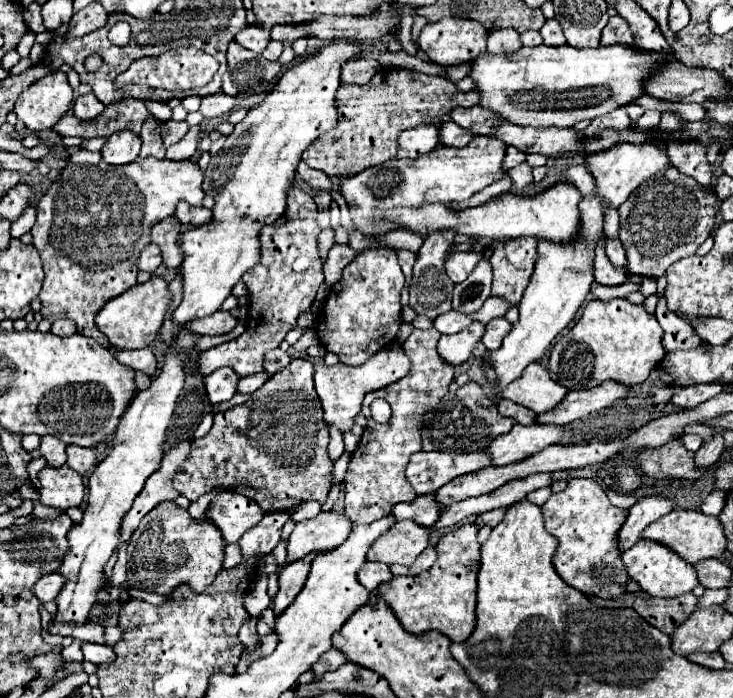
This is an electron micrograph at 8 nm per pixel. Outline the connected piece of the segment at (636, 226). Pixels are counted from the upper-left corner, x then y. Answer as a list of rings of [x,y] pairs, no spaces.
[[[668,167],[662,175],[640,183],[636,191],[620,205],[620,231],[618,237],[626,249],[628,271],[642,277],[662,277],[666,269],[682,257],[694,255],[696,249],[710,237],[716,219],[716,197],[710,189]]]

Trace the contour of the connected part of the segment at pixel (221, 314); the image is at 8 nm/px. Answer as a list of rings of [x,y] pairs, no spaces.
[[[216,311],[208,317],[194,319],[186,325],[186,331],[196,333],[196,335],[224,335],[232,331],[236,325],[236,319],[228,311]]]

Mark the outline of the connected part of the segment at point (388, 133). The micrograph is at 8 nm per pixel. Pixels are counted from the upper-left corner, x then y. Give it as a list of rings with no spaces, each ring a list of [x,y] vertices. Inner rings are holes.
[[[380,69],[370,83],[366,85],[340,85],[336,93],[336,107],[338,107],[338,123],[332,131],[320,135],[302,155],[302,159],[318,171],[324,171],[328,177],[352,177],[368,167],[380,165],[396,155],[396,135],[404,129],[416,127],[424,121],[430,121],[434,117],[442,119],[442,115],[448,115],[456,105],[462,107],[474,107],[480,103],[478,91],[462,93],[456,83],[444,79],[444,77],[430,77],[424,73],[408,71],[408,69]]]

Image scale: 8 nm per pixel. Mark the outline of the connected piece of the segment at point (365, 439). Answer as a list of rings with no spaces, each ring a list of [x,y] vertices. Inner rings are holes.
[[[414,329],[414,333],[402,343],[404,353],[412,359],[412,371],[408,377],[380,389],[372,391],[362,401],[362,413],[368,419],[368,427],[362,433],[362,439],[358,443],[358,449],[352,453],[352,461],[346,473],[344,489],[346,489],[346,517],[354,525],[368,525],[374,519],[386,517],[388,511],[402,501],[414,501],[418,495],[412,489],[412,485],[406,479],[406,465],[410,461],[410,455],[420,451],[420,419],[426,413],[426,409],[432,409],[440,403],[440,399],[448,393],[448,385],[454,379],[454,367],[448,367],[442,363],[442,359],[436,355],[436,343],[440,339],[440,333],[436,329],[420,331]],[[374,399],[386,399],[392,407],[392,417],[388,423],[376,423],[370,417],[370,403]]]

